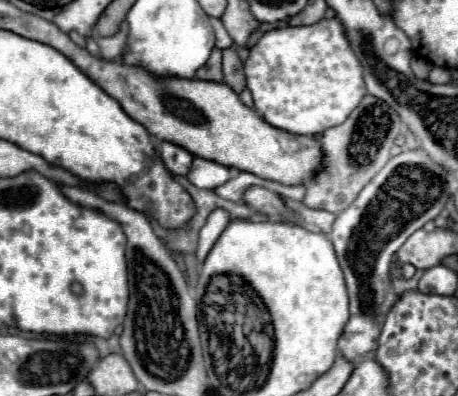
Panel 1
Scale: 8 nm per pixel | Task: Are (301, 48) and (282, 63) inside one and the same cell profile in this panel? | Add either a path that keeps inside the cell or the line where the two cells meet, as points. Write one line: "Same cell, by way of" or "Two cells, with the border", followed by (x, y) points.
Same cell, by way of (291, 56)

